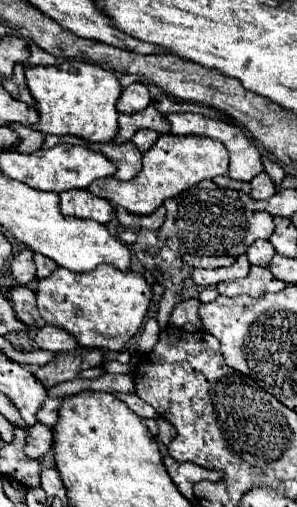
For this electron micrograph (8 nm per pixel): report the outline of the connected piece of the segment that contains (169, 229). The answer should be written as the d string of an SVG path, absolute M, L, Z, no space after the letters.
M203 180L195 186L191 186L189 190L181 192L179 196L165 200L167 218L165 218L161 230L139 230L139 234L137 234L137 242L133 244L133 250L139 258L139 262L151 270L151 266L153 266L151 262L157 258L157 252L163 246L175 246L181 256L187 252L187 254L197 254L197 256L235 256L237 258L243 254L243 242L245 242L245 246L249 246L259 238L267 240L275 230L273 216L267 212L251 212L251 210L243 208L243 202L237 196L239 194L235 190L225 190L225 188L219 188L211 180Z

